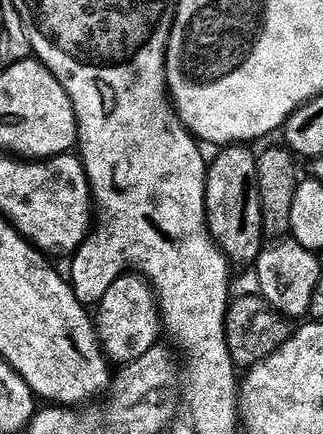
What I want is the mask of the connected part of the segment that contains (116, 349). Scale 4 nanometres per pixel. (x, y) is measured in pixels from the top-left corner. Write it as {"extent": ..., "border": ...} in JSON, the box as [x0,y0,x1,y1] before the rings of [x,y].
{"extent":[96,272,160,367],"border":[[[137,272],[123,273],[121,278],[109,283],[106,290],[97,299],[98,314],[96,310],[96,325],[98,327],[98,339],[102,345],[102,350],[111,363],[124,367],[134,360],[139,360],[140,356],[148,352],[160,342],[160,315],[158,312],[158,302],[154,296],[154,291],[149,282]]]}

